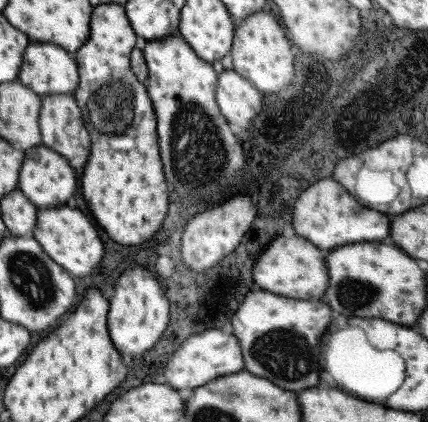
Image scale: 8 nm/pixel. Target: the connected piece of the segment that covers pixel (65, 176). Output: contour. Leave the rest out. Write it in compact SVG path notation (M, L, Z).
M44 145L26 149L17 178L17 189L37 208L50 208L64 205L76 190L76 176L67 160Z

